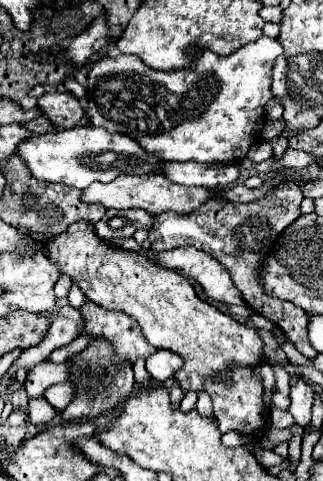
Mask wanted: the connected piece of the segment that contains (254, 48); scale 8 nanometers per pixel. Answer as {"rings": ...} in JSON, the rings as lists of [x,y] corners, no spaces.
{"rings":[[[268,36],[238,48],[230,56],[202,52],[196,66],[188,70],[156,72],[142,64],[136,56],[116,56],[100,60],[88,74],[88,114],[92,126],[102,126],[108,132],[122,132],[132,136],[144,152],[160,160],[192,160],[200,164],[236,162],[242,160],[264,118],[264,106],[272,98],[272,66],[282,54],[282,44]]]}

